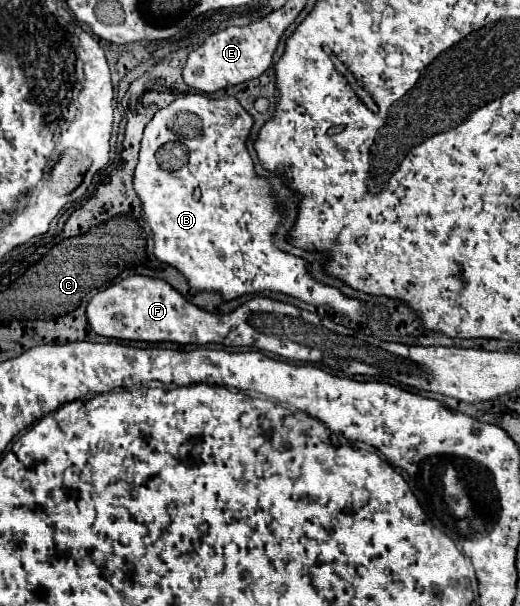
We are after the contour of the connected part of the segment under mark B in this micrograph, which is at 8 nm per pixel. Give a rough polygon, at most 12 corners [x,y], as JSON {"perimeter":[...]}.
{"perimeter":[[234,97],[144,129],[134,189],[154,255],[226,301],[366,307],[272,243]]}

